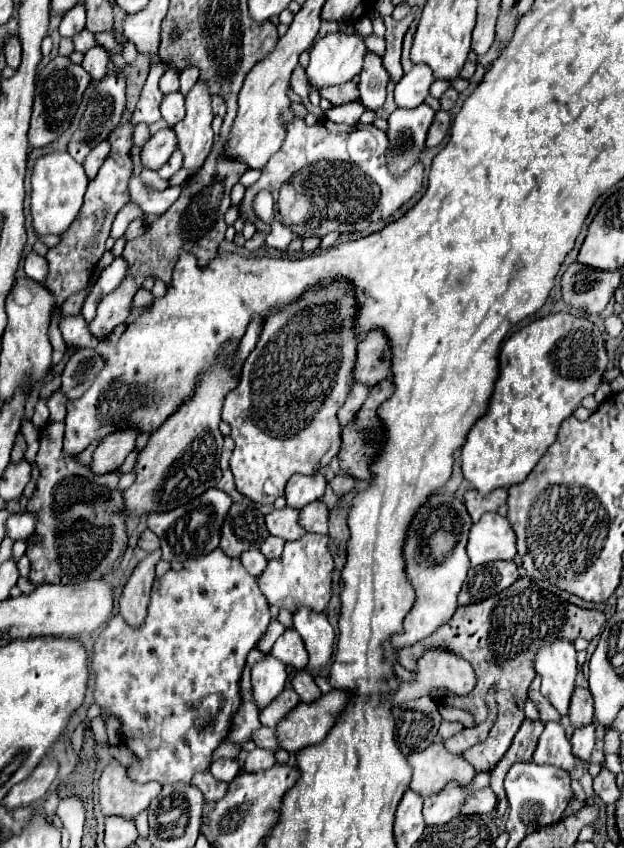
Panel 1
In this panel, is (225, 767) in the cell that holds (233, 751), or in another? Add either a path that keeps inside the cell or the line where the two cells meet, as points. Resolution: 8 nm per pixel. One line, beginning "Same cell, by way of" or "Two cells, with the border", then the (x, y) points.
Two cells, with the border (209, 766), (211, 766), (216, 760), (219, 760), (220, 758), (233, 758), (233, 760), (237, 760)

